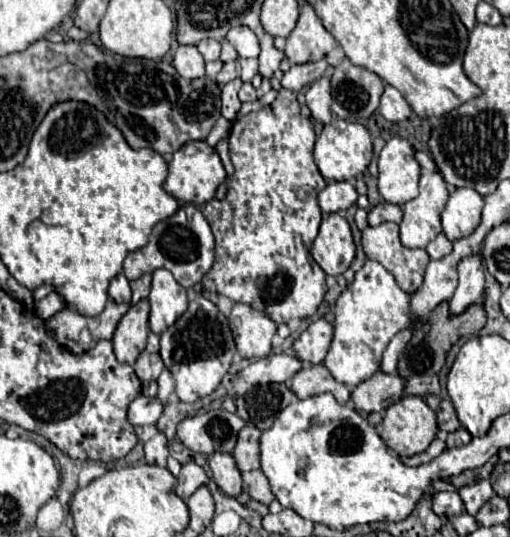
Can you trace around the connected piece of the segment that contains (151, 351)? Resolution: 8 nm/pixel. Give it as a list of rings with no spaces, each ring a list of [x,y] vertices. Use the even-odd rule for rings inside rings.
[[[149,333],[149,341],[145,351],[139,355],[139,359],[135,361],[133,369],[137,373],[137,377],[143,381],[143,385],[149,385],[149,381],[157,379],[163,371],[163,361],[159,355],[159,335]]]

